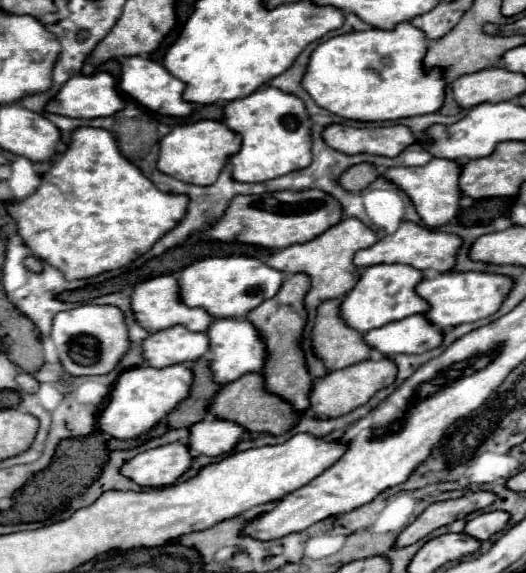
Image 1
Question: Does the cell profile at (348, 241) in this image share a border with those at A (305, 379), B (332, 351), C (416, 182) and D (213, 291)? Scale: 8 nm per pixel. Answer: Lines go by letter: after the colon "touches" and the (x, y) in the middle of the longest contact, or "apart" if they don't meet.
A: touches (309, 288)
B: touches (329, 299)
C: apart
D: touches (274, 267)

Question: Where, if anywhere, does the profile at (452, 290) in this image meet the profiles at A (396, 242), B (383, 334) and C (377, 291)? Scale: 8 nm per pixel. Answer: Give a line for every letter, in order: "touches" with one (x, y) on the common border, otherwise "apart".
A: touches (445, 272)
B: touches (432, 323)
C: touches (421, 296)

